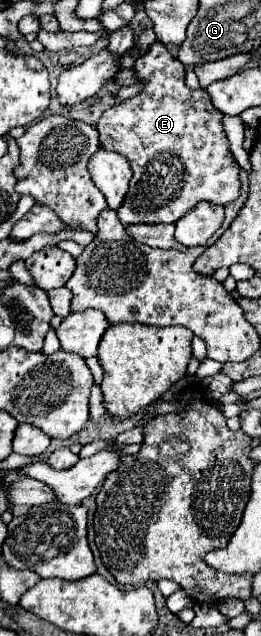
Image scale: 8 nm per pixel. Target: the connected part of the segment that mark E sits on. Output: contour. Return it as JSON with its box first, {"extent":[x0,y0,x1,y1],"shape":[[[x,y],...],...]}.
{"extent":[96,40,240,226],"shape":[[[156,40],[148,48],[148,52],[138,58],[138,64],[134,66],[136,66],[138,78],[146,80],[146,88],[138,96],[124,100],[122,104],[106,110],[96,126],[100,132],[100,144],[128,158],[134,172],[126,200],[116,210],[122,224],[126,226],[142,224],[142,222],[170,224],[182,218],[196,202],[206,200],[220,206],[232,202],[240,192],[240,180],[238,180],[240,168],[230,154],[228,138],[220,124],[222,112],[218,112],[218,108],[210,104],[210,96],[206,96],[204,88],[190,90],[184,84],[186,66],[180,60],[176,60],[162,42]]]}

